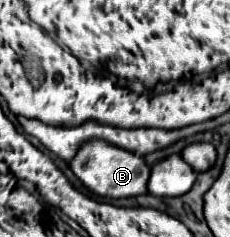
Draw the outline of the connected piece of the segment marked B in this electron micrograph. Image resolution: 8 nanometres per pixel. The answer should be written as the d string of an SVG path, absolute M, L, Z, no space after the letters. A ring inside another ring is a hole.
M90 141L80 147L78 155L70 163L74 175L96 195L110 197L110 199L126 199L126 197L138 197L148 193L148 173L150 165L134 153L128 153L126 149L116 149L114 145L108 145L106 141Z

